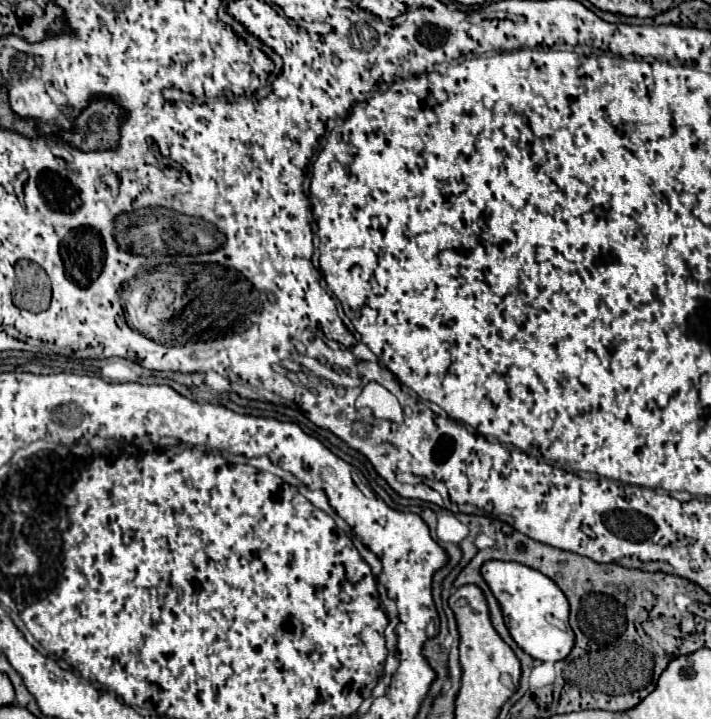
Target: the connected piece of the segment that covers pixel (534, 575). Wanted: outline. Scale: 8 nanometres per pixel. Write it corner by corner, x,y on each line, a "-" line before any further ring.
489,561
481,569
487,585
501,603
505,625
517,645
533,659
557,663
573,649
573,629
569,627
569,601
565,593
547,575
521,563

